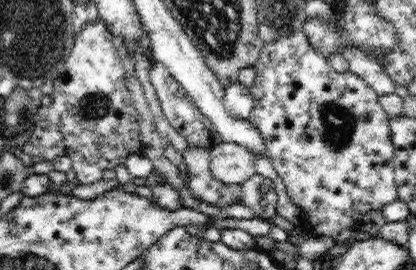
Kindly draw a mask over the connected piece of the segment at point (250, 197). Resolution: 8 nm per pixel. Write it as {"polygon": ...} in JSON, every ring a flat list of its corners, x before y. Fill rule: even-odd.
{"polygon":[[258,173,241,183,243,203,251,207,258,218,270,220,277,213,277,196,273,181]]}

